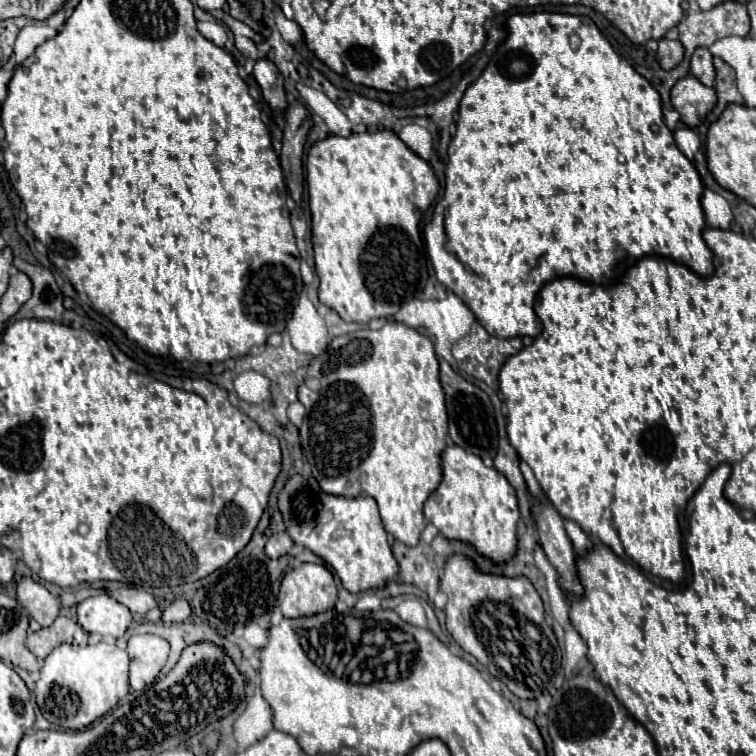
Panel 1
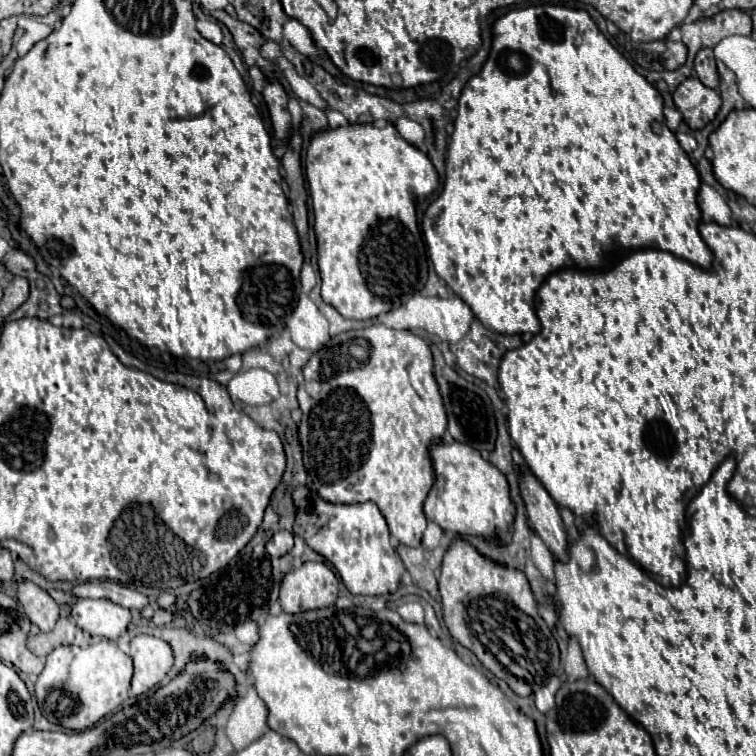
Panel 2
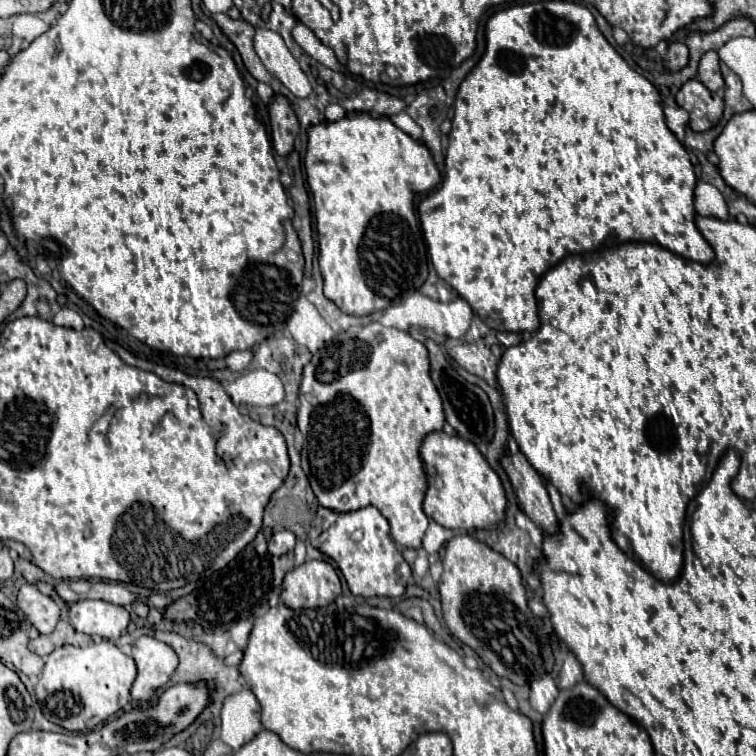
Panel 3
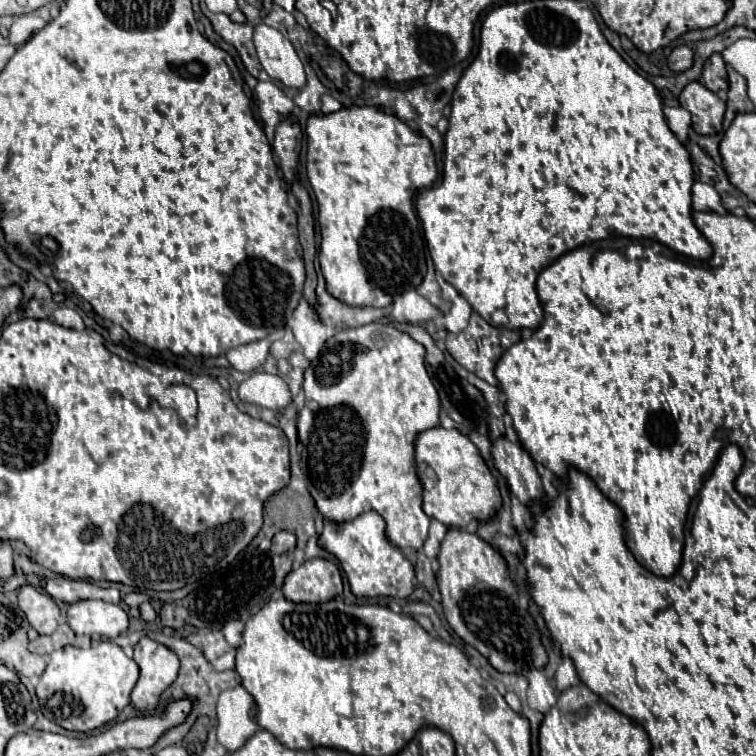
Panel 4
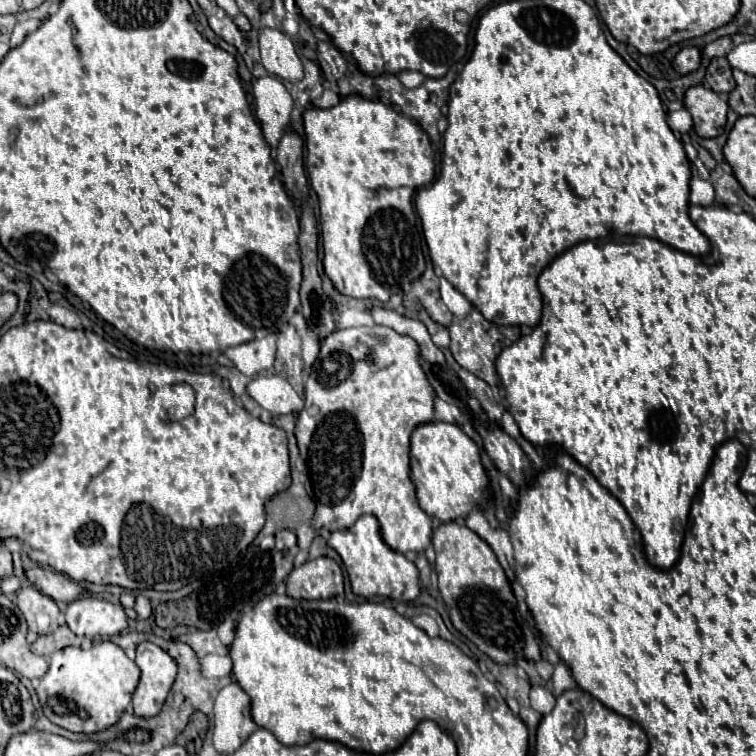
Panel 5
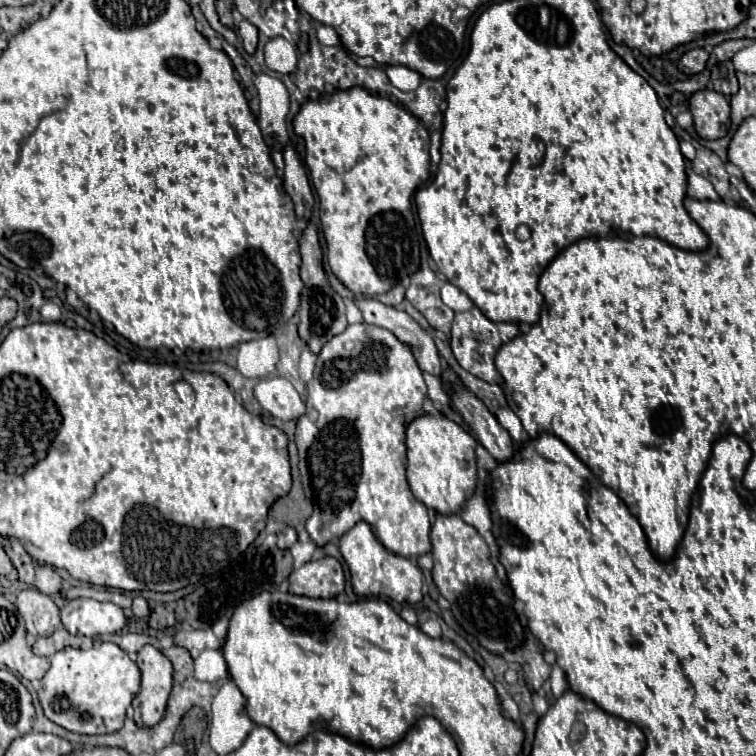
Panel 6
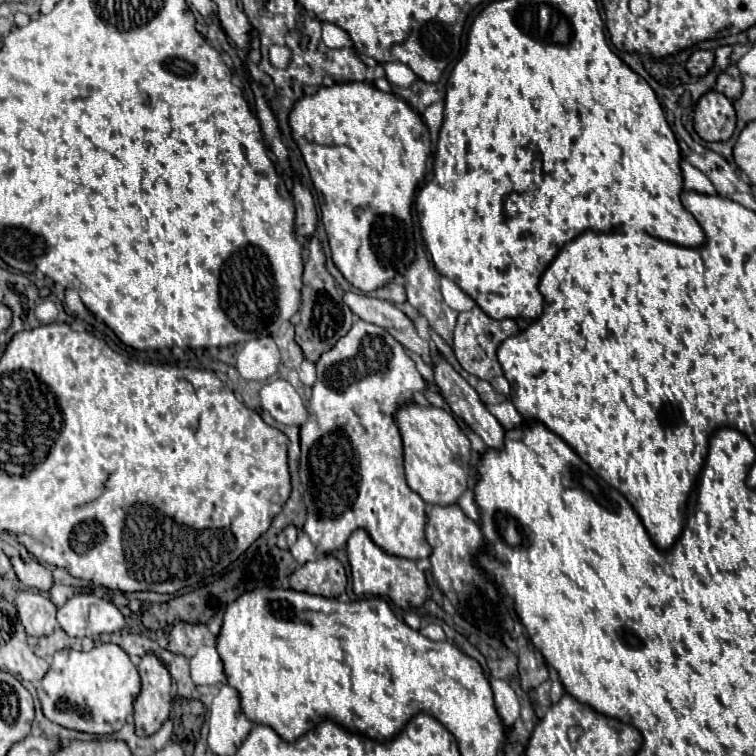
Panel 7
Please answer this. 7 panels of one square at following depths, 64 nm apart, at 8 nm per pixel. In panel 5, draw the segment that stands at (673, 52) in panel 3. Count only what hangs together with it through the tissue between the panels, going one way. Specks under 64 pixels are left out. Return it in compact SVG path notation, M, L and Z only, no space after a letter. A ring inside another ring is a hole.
M684 46L672 60L672 68L678 74L694 72L700 66L700 50L696 46Z

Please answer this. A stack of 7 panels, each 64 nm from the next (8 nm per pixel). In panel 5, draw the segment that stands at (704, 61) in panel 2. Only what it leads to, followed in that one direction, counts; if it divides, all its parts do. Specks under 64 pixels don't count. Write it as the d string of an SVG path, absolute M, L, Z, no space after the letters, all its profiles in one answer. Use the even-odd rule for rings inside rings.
M714 58L706 70L706 86L714 92L732 92L736 86L732 80L732 70L726 58Z

